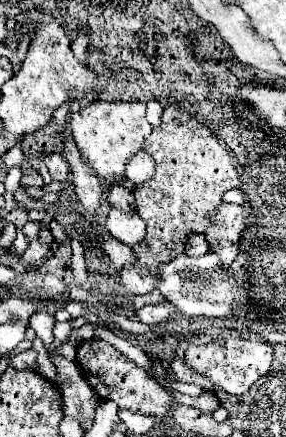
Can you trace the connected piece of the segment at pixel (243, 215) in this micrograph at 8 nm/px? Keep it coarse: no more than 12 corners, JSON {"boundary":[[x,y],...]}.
{"boundary":[[223,203],[203,231],[205,255],[219,265],[241,251],[241,231],[253,211],[245,203]]}

